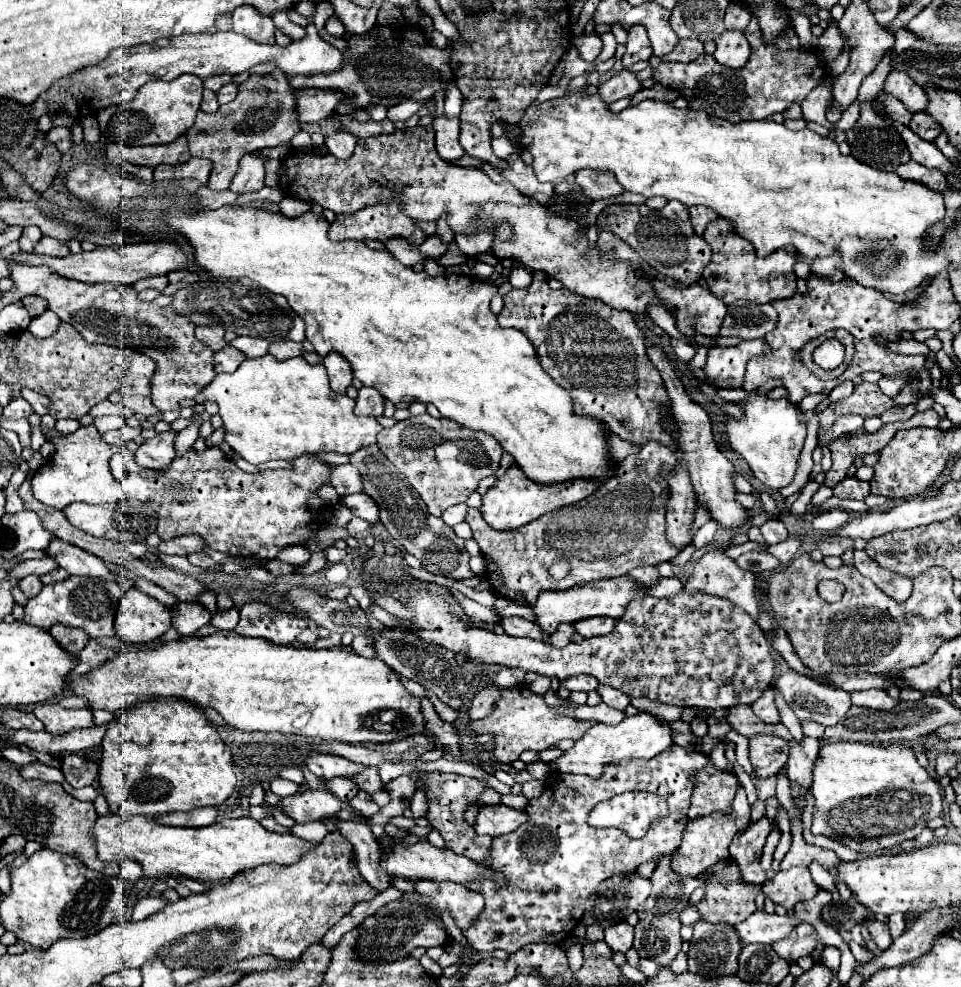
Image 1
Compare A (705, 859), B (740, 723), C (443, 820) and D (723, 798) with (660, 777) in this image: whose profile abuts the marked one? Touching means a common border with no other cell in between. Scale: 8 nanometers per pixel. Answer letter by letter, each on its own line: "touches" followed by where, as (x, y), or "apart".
A: touches (681, 837)
B: apart
C: touches (487, 853)
D: touches (693, 787)

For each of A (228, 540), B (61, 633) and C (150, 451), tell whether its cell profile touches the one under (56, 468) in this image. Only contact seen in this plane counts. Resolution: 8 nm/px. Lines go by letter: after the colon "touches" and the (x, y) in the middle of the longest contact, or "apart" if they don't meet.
A: touches (114, 474)
B: apart
C: apart

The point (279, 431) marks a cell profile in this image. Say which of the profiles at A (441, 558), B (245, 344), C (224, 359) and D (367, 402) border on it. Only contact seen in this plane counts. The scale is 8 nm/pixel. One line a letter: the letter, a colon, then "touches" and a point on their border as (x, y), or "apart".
A: touches (361, 447)
B: touches (257, 357)
C: touches (234, 370)
D: touches (361, 415)

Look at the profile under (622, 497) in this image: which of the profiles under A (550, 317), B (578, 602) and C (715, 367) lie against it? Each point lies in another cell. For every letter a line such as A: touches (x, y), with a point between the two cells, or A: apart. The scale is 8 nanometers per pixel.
A: touches (660, 443)
B: touches (576, 584)
C: apart

